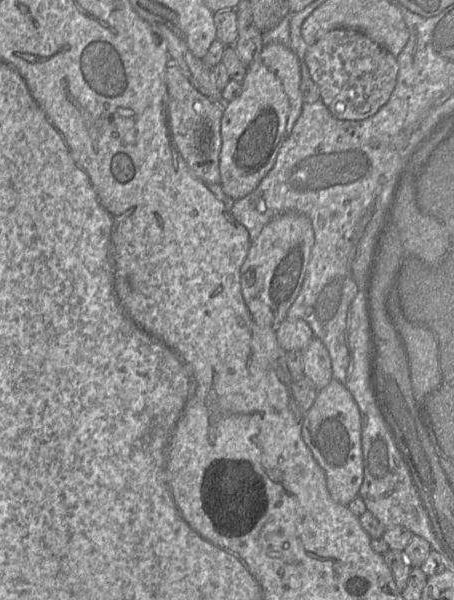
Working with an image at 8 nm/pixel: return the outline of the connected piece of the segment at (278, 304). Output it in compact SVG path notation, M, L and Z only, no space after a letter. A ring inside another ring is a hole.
M296 212L273 218L252 240L240 268L240 284L245 304L257 324L277 328L285 320L301 289L313 244L314 231L310 219Z

